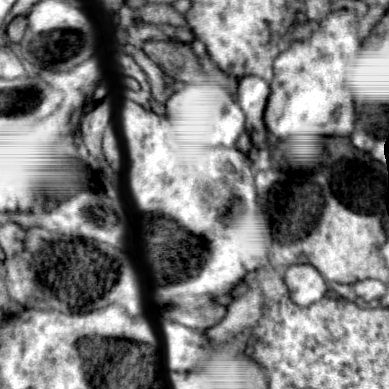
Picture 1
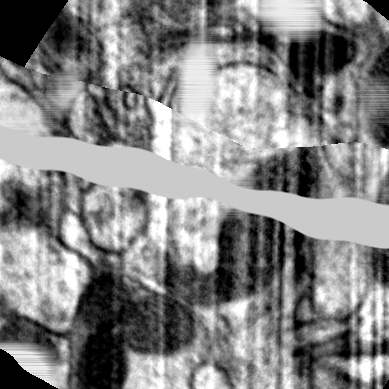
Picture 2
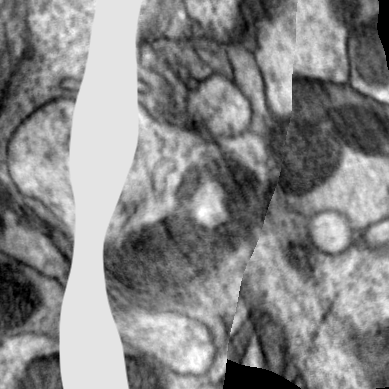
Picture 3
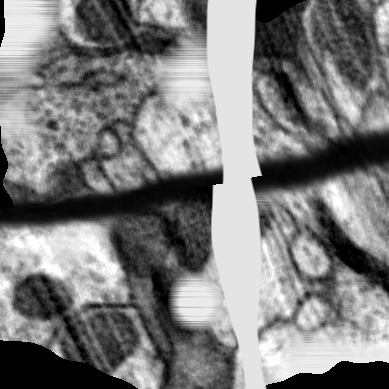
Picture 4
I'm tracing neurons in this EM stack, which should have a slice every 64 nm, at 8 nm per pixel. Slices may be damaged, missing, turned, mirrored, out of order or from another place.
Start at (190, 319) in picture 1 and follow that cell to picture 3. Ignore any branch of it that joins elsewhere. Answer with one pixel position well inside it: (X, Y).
(220, 336)

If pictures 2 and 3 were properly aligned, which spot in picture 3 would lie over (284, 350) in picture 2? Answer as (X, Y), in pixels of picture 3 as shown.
(265, 281)

